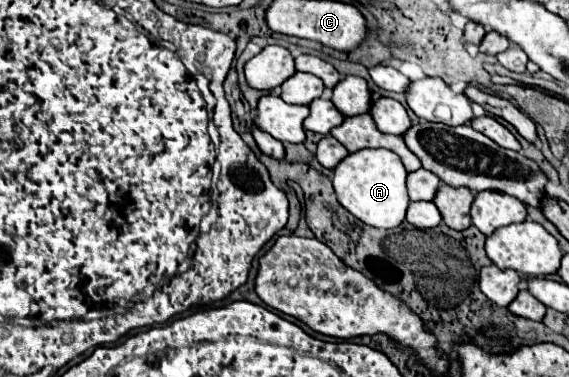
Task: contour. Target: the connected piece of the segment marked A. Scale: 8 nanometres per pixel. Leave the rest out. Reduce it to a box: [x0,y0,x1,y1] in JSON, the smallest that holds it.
[334,149,408,229]

